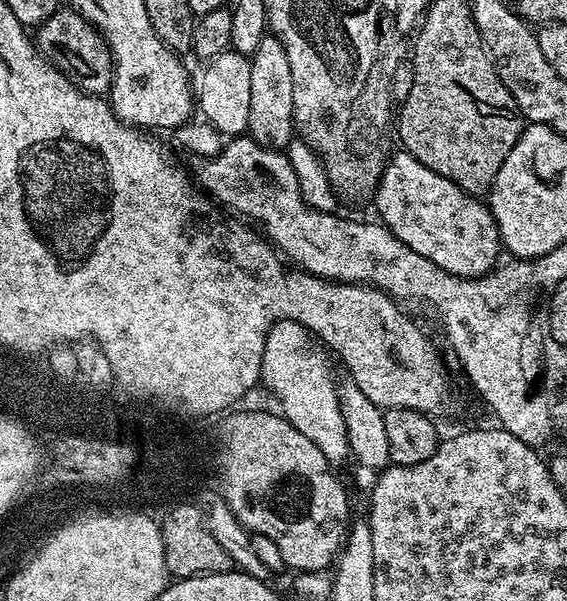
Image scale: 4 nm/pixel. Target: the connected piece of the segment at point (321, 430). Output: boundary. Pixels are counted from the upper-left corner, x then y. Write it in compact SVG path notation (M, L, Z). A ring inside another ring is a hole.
M279 319L266 335L260 383L278 398L282 418L300 429L329 463L338 465L348 455L344 417L338 404L338 383L326 360L327 352L317 351L309 338L311 336L302 324L292 319Z

